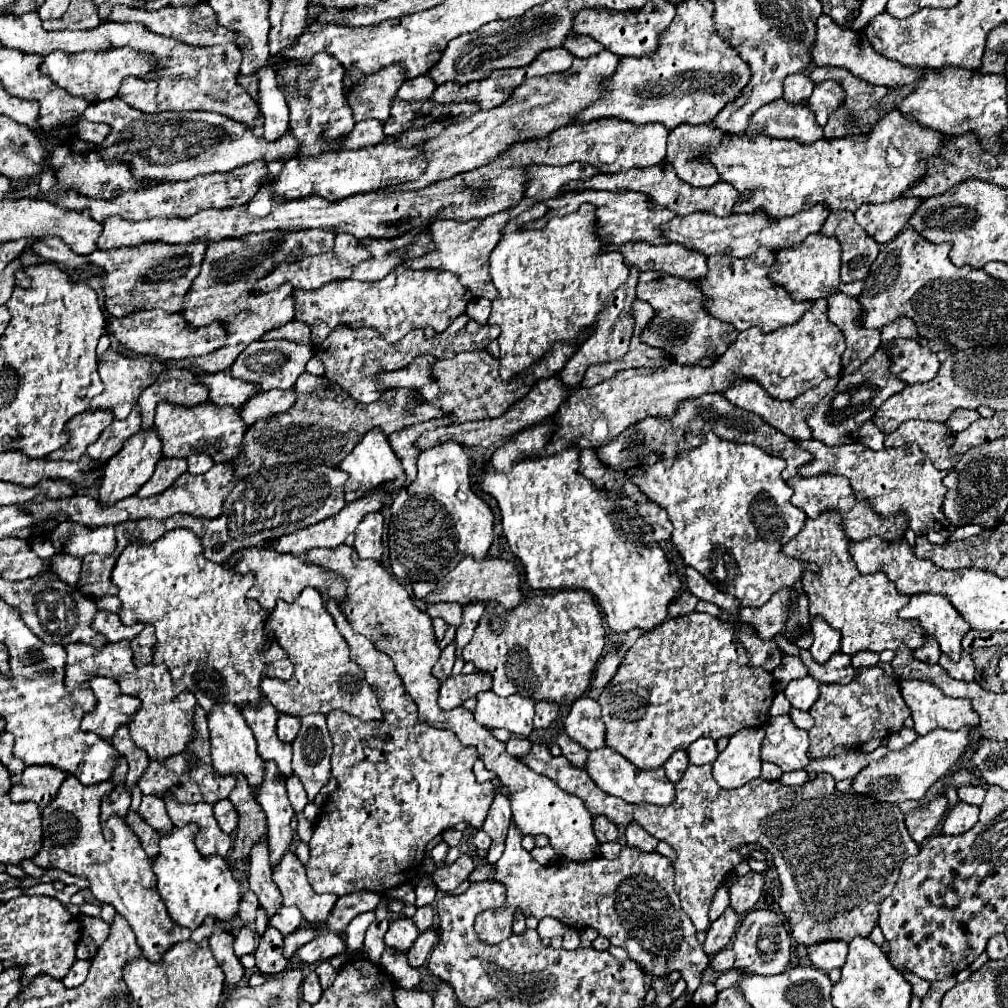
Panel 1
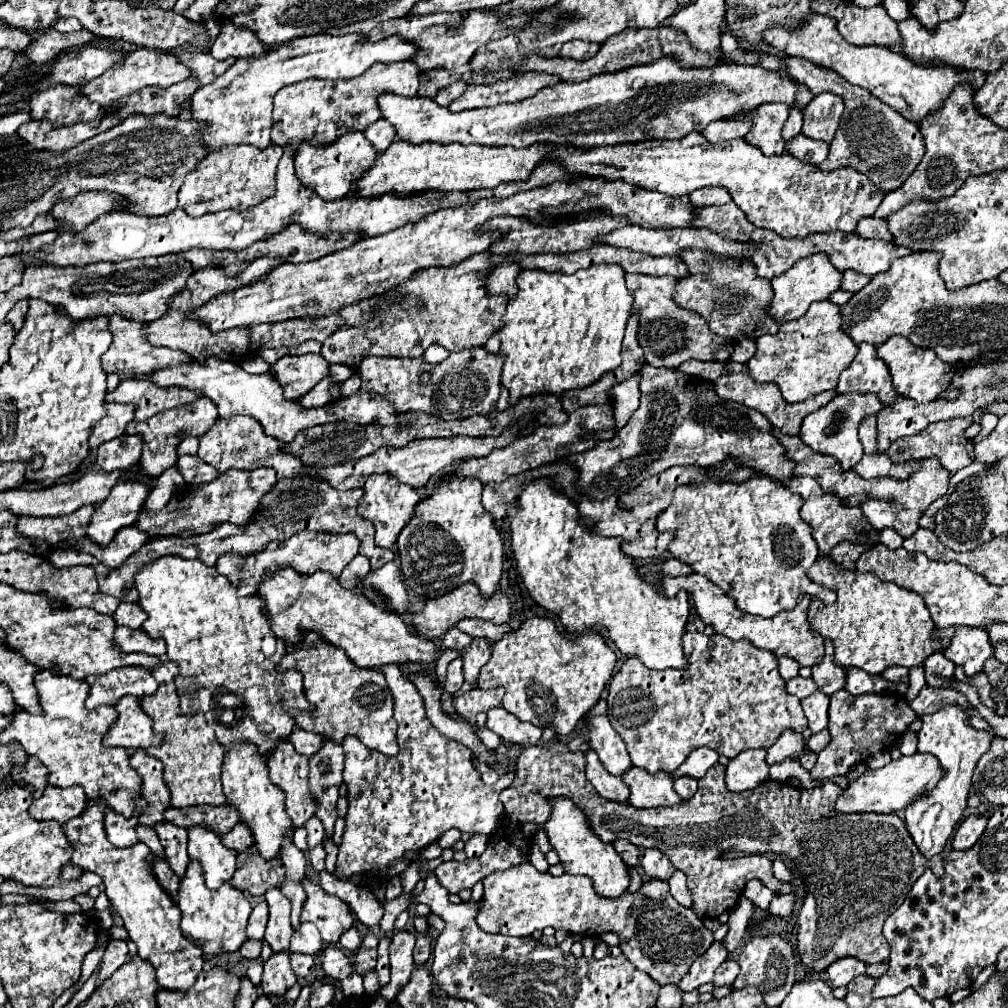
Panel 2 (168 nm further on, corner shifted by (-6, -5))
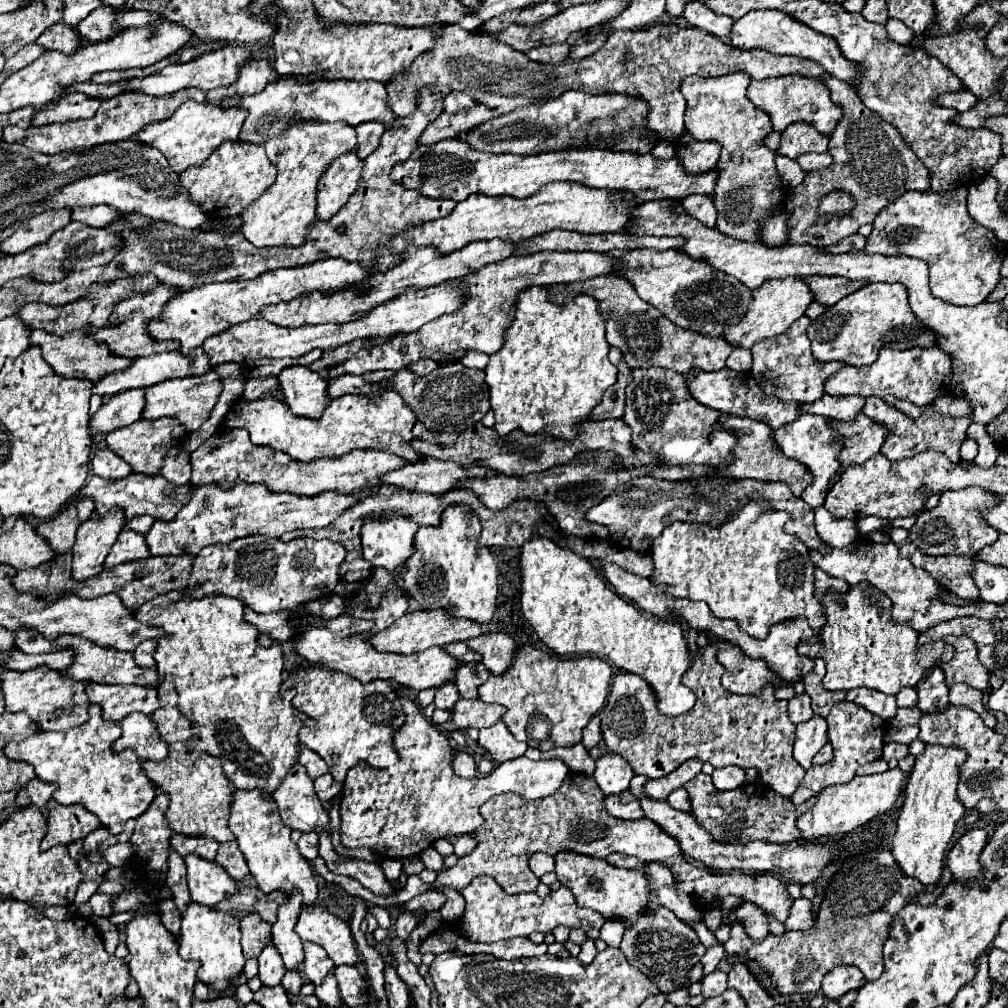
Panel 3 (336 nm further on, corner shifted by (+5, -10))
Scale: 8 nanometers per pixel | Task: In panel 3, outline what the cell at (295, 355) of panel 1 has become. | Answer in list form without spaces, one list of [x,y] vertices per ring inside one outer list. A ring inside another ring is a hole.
[[[288,366],[278,376],[284,392],[284,402],[296,416],[318,418],[326,406],[324,386],[326,380],[306,366]]]

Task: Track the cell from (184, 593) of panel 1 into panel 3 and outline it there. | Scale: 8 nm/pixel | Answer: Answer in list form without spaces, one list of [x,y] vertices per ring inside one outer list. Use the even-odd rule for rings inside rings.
[[[182,590],[180,600],[162,608],[158,616],[152,618],[152,626],[160,626],[166,636],[156,638],[158,646],[154,652],[158,672],[174,674],[176,676],[176,694],[178,706],[182,716],[190,722],[192,738],[188,746],[192,750],[204,750],[212,756],[222,760],[222,768],[226,778],[244,790],[262,788],[268,794],[276,790],[282,782],[284,774],[288,774],[290,766],[296,762],[298,756],[298,736],[296,732],[308,724],[308,716],[296,712],[296,716],[274,716],[272,702],[280,698],[280,684],[282,684],[282,644],[278,640],[272,646],[260,646],[256,626],[244,620],[246,604],[228,598],[222,594],[194,598],[190,590]]]

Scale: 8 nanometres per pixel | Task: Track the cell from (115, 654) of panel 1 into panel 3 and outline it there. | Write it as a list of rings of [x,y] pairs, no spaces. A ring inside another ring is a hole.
[[[90,682],[86,686],[86,696],[92,704],[102,708],[102,718],[120,722],[130,712],[152,714],[158,704],[158,692],[152,686],[110,686]]]

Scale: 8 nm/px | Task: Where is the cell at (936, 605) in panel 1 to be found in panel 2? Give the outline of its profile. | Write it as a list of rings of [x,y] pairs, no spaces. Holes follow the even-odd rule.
[[[947,627],[935,629],[937,639],[951,639],[951,645],[945,649],[947,659],[963,667],[969,677],[983,671],[983,663],[993,655],[989,635],[979,627]]]

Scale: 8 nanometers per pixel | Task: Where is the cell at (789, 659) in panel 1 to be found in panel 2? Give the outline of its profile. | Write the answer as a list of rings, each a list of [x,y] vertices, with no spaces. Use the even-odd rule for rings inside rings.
[[[795,677],[791,681],[787,681],[787,693],[795,695],[797,699],[805,699],[811,693],[817,691],[817,685],[813,683],[813,679],[803,679],[803,677]]]

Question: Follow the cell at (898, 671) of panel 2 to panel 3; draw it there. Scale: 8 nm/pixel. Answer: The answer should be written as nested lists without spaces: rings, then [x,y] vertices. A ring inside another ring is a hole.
[[[900,688],[900,692],[896,694],[898,698],[898,706],[914,706],[918,702],[918,694],[914,688]]]

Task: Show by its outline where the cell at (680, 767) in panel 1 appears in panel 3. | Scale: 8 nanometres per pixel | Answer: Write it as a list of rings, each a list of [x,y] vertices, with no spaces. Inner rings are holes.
[[[678,788],[674,790],[670,796],[668,796],[668,804],[676,810],[682,810],[682,812],[690,812],[690,800],[688,800],[688,792],[686,788]]]

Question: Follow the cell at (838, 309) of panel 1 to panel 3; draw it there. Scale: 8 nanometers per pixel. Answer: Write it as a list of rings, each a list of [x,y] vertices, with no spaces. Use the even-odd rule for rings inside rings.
[[[876,396],[866,398],[864,414],[876,422],[882,422],[888,428],[888,436],[880,448],[880,454],[884,454],[888,460],[904,460],[904,458],[916,456],[924,450],[938,450],[938,452],[946,454],[946,458],[952,464],[958,464],[962,460],[960,458],[960,442],[966,438],[966,428],[972,422],[972,414],[968,414],[964,418],[952,418],[952,416],[942,416],[932,410],[926,410],[920,418],[912,420],[904,412],[896,410],[894,406],[886,404],[882,398],[876,398]]]

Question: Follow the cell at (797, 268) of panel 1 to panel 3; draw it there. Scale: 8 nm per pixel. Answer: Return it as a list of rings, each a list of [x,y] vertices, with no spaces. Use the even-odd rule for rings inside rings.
[[[782,278],[782,280],[770,280],[764,282],[764,286],[760,286],[758,290],[754,290],[754,300],[750,310],[744,314],[744,318],[740,320],[740,324],[736,326],[726,326],[724,334],[726,340],[732,346],[744,346],[744,348],[752,348],[754,342],[764,340],[764,338],[772,338],[782,334],[784,330],[788,330],[788,326],[798,320],[800,316],[804,316],[806,308],[812,304],[812,290],[810,286],[806,286],[806,282],[802,278]]]

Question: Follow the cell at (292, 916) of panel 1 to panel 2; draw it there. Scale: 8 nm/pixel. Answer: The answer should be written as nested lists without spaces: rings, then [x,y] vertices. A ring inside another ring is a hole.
[[[301,923],[291,937],[291,953],[317,955],[325,947],[325,941],[313,923]]]

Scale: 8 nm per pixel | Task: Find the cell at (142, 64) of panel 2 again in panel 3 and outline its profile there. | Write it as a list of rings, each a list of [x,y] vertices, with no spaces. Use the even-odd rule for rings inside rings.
[[[226,46],[226,48],[220,48],[220,50],[204,52],[198,58],[194,58],[192,62],[168,64],[166,68],[150,74],[150,76],[124,80],[124,86],[126,86],[128,92],[140,92],[140,94],[152,94],[152,96],[166,96],[166,94],[172,94],[172,92],[188,88],[188,86],[196,86],[200,90],[212,90],[216,86],[228,86],[228,82],[236,82],[236,66],[240,66],[240,62],[246,62],[248,58],[250,58],[248,48]]]

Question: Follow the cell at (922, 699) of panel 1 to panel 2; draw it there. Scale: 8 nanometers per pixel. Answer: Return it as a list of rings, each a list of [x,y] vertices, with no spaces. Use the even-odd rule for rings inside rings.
[[[947,705],[945,709],[941,709],[933,715],[923,715],[921,719],[923,719],[923,727],[917,733],[919,751],[935,755],[939,759],[945,775],[941,777],[939,785],[935,785],[935,789],[931,789],[931,793],[925,793],[919,801],[913,801],[905,809],[905,825],[907,825],[909,835],[913,837],[915,845],[919,847],[919,851],[927,859],[931,859],[933,855],[939,855],[945,849],[955,825],[961,821],[961,817],[967,809],[971,775],[973,775],[973,769],[975,769],[979,757],[989,751],[991,733],[969,727],[967,709],[963,709],[961,705]],[[931,809],[939,809],[939,811],[929,821],[923,821],[925,813]]]

